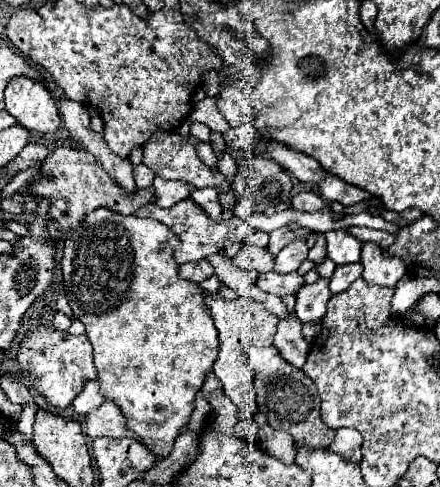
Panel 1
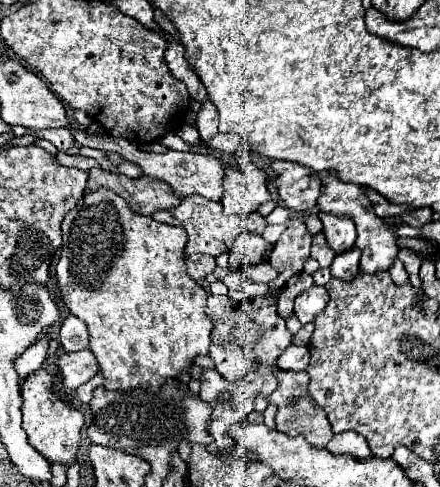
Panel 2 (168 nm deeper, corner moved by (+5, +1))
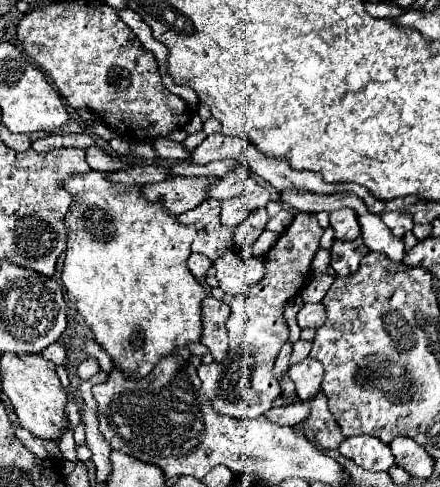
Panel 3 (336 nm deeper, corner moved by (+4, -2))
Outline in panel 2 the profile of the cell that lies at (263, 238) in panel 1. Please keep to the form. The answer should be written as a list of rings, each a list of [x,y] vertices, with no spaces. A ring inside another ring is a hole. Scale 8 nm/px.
[[[252,213],[252,215],[248,215],[246,218],[241,218],[242,219],[242,231],[249,231],[251,233],[262,233],[262,231],[265,230],[267,227],[267,222],[264,219],[264,217],[260,217],[258,213]]]

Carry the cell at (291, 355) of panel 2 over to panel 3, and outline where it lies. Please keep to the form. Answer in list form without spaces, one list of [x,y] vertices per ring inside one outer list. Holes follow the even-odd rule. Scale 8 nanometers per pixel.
[[[307,358],[295,366],[289,368],[289,376],[293,378],[297,386],[297,396],[307,402],[315,398],[321,392],[321,380],[323,380],[323,364],[319,360]]]

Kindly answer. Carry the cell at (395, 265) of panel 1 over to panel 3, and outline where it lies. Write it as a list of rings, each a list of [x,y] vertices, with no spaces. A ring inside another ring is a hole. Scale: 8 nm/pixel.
[[[385,212],[381,214],[383,222],[389,226],[389,230],[395,234],[395,236],[403,236],[407,230],[413,228],[413,216],[409,212]]]

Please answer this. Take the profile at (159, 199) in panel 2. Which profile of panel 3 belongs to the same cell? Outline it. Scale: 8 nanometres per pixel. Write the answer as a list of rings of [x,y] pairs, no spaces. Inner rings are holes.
[[[175,176],[169,178],[169,182],[159,182],[159,184],[145,184],[143,186],[143,196],[149,202],[159,202],[163,204],[171,214],[179,216],[195,206],[199,206],[203,200],[207,200],[207,190],[213,186],[219,178],[215,176]]]

